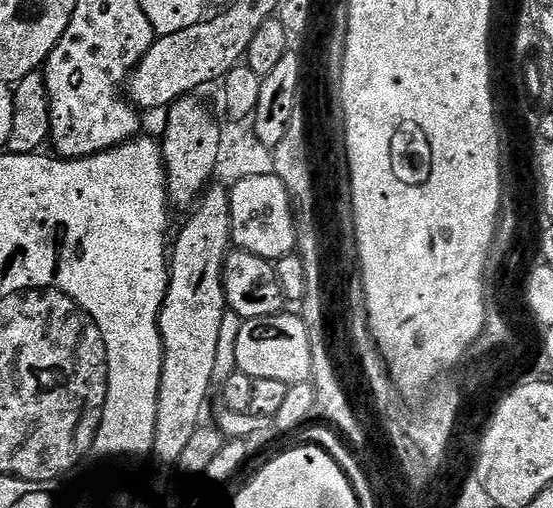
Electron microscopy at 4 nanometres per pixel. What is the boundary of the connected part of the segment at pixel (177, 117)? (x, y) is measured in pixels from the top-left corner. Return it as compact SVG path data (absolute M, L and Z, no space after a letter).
M196 94L185 95L176 99L167 109L165 119L165 136L160 136L161 155L165 158L165 184L169 186L169 201L174 208L192 208L200 200L203 192L214 178L218 160L220 131L222 124L209 112L209 107Z

